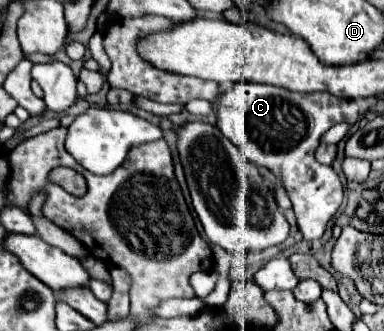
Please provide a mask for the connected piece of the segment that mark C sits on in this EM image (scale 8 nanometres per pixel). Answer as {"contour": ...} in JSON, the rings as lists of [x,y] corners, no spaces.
{"contour":[[[236,83],[230,91],[222,93],[218,99],[218,129],[222,131],[222,135],[226,139],[230,139],[244,155],[244,159],[256,167],[266,167],[270,169],[276,179],[282,183],[282,187],[286,189],[292,207],[294,207],[294,215],[296,215],[296,223],[298,229],[302,233],[304,239],[320,239],[326,231],[328,221],[336,215],[338,207],[342,205],[344,199],[344,187],[342,181],[338,177],[338,173],[334,173],[332,167],[320,165],[314,157],[316,147],[320,145],[322,135],[336,123],[348,121],[354,123],[358,121],[358,103],[354,99],[342,99],[336,97],[332,93],[294,93],[288,91],[284,87],[276,87],[276,85],[266,85],[266,83]]]}

